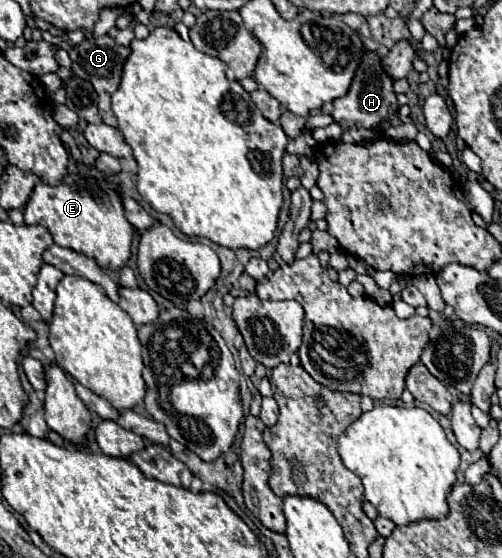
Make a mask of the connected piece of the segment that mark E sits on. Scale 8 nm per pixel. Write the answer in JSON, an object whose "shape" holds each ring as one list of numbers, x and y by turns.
{"shape":[[66,174,64,180,58,186,48,186,44,182,36,184,32,190,32,196,28,198,26,206,24,206,24,218,26,224,40,224,44,226,54,242,58,246,70,248,78,254,84,254,88,258,94,258,96,264,104,270,120,270,128,258,130,258,130,246,132,246,132,224,124,218,124,210,122,210,122,202,120,202,120,192,118,188,104,180,96,180,92,176,82,176,82,174]]}

